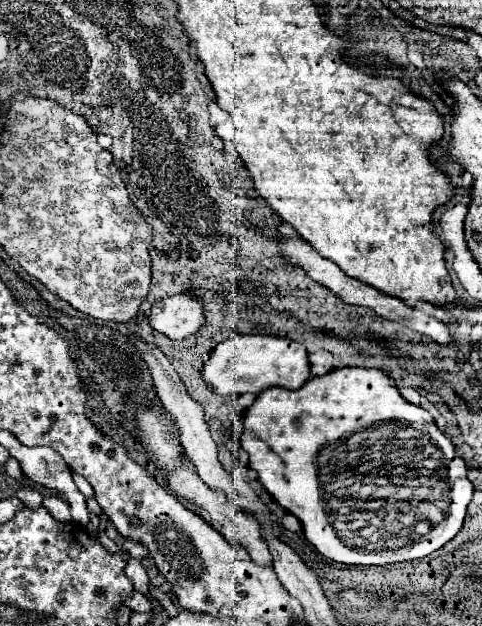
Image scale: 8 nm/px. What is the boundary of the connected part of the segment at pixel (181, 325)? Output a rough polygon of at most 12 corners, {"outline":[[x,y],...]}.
{"outline":[[191,295],[159,299],[151,327],[185,339],[203,323],[203,307]]}

